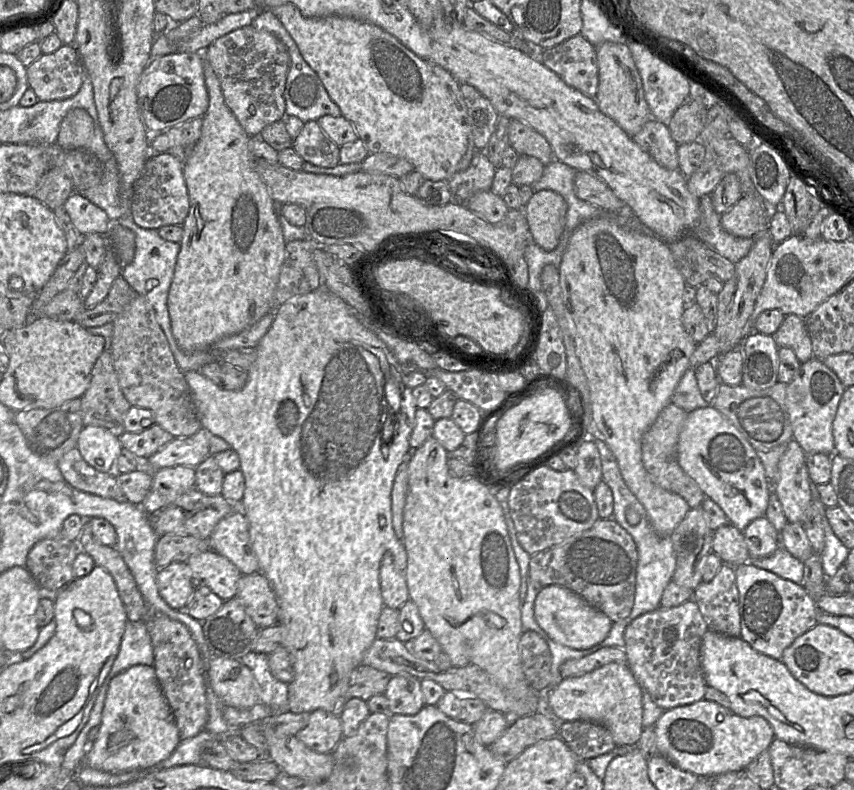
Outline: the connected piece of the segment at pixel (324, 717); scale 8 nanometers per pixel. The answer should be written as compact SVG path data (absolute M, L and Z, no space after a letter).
M317 709L308 716L307 726L296 734L296 738L317 753L332 753L343 738L339 715Z

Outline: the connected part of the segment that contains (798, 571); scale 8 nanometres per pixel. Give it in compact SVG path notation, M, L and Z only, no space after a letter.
M781 545L770 556L760 559L749 559L758 568L790 580L796 584L803 583L804 563L795 558Z

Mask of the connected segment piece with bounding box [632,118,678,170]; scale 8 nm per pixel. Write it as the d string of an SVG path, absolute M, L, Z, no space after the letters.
M651 118L632 139L659 165L678 170L678 144L671 137L666 123Z

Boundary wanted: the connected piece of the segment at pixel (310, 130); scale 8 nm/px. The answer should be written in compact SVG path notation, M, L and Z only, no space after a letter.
M308 121L296 138L292 148L305 161L315 166L331 168L339 164L337 146L321 129L317 121Z

